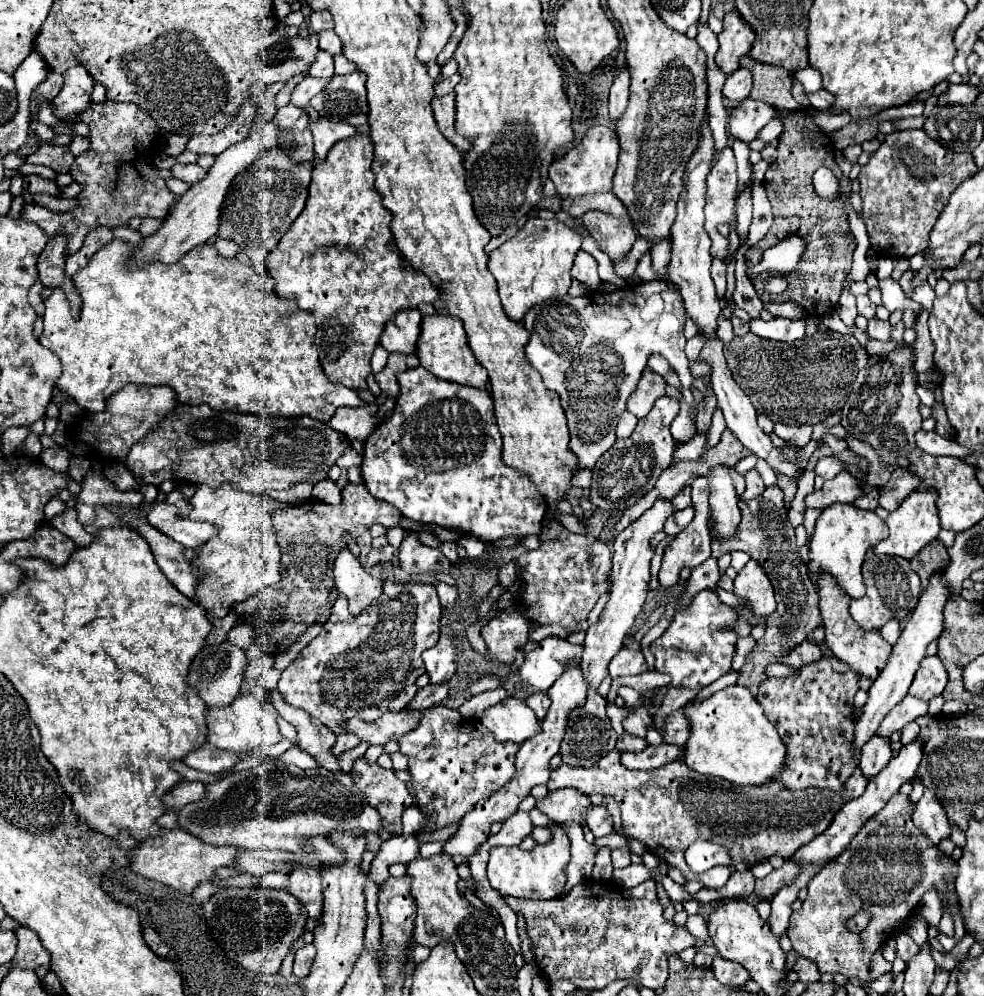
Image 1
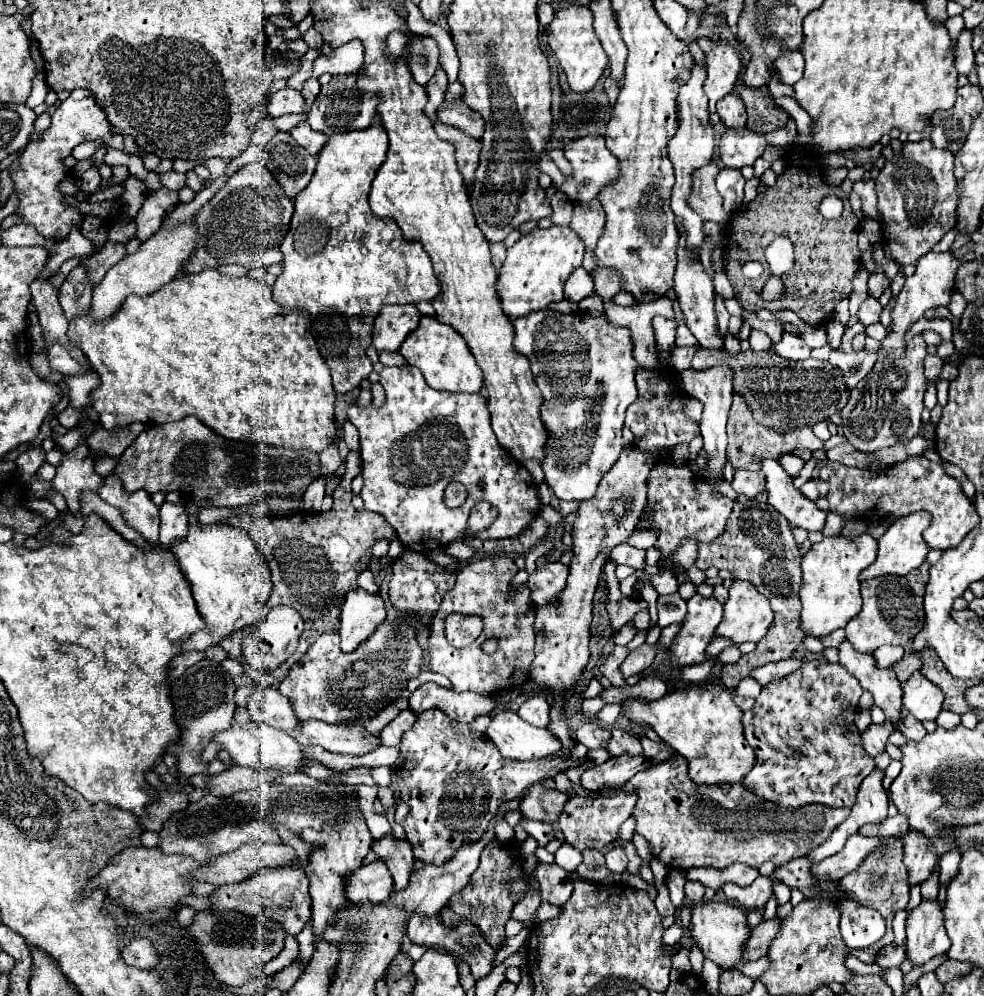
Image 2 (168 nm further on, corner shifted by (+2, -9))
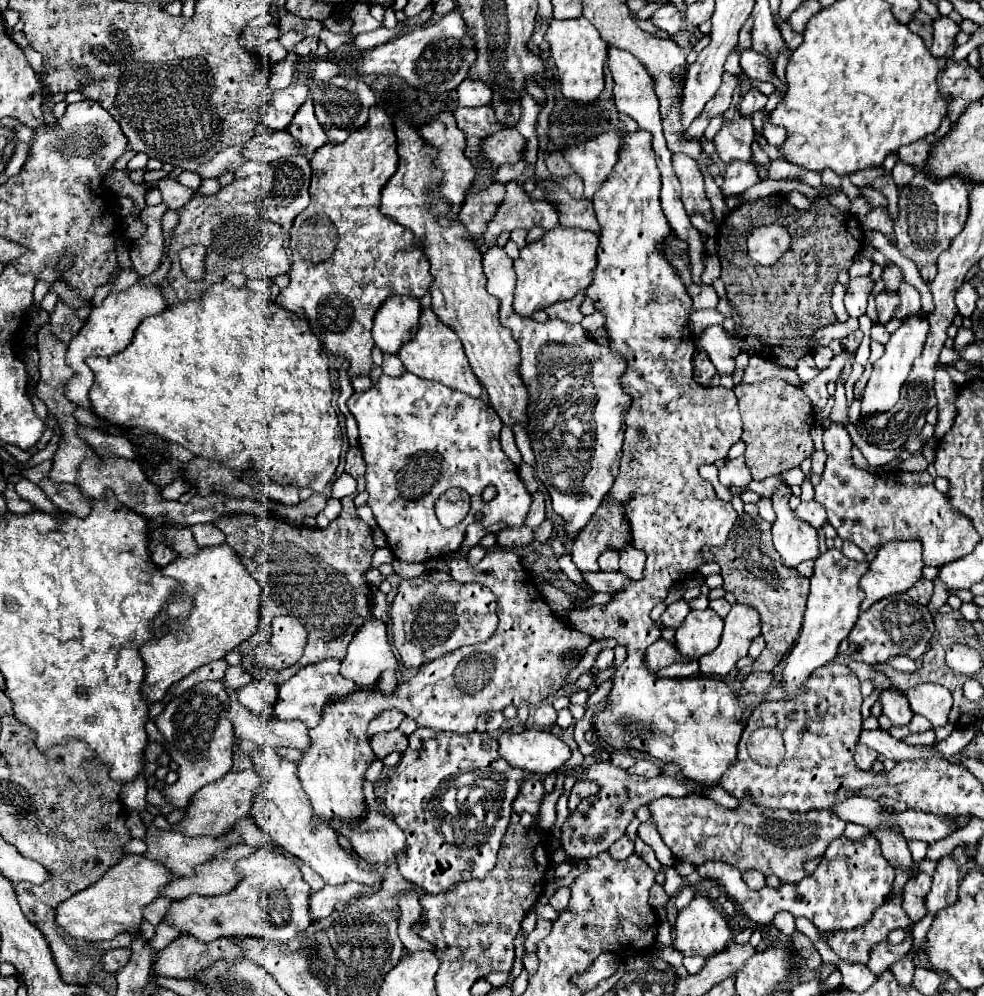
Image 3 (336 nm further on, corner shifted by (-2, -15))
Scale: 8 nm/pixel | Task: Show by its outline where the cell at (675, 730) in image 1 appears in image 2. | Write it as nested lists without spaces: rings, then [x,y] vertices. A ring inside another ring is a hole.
[[[642,738],[642,746],[644,746],[644,756],[646,758],[650,758],[650,760],[654,760],[654,762],[664,762],[664,760],[668,760],[668,758],[672,758],[672,756],[676,756],[676,752],[674,752],[674,748],[670,746],[670,744],[666,744],[666,742],[652,742],[650,738]]]

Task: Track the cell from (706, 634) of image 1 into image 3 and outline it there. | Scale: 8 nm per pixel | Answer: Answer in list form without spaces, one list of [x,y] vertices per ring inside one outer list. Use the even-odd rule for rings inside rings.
[[[690,610],[676,630],[676,648],[682,656],[698,660],[718,646],[722,628],[724,622],[714,610]]]

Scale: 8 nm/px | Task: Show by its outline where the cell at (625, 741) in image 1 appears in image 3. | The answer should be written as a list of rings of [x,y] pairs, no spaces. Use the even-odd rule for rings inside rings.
[[[616,750],[616,752],[612,752],[612,764],[614,766],[618,766],[618,768],[624,768],[624,770],[628,770],[632,764],[634,764],[636,760],[628,754],[628,752],[620,752],[620,750]]]

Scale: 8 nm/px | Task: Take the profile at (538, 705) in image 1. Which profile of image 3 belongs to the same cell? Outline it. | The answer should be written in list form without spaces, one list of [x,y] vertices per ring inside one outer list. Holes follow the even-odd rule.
[[[544,702],[542,706],[538,706],[536,712],[534,712],[534,722],[540,724],[540,726],[554,724],[556,722],[556,710],[554,710],[554,706],[550,702]]]

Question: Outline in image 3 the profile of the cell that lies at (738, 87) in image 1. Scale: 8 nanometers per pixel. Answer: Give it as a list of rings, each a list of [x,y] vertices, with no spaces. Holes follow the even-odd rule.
[[[734,116],[730,126],[724,126],[714,136],[716,154],[726,166],[734,160],[748,162],[752,158],[752,150],[750,150],[752,142],[754,142],[754,126],[752,120],[744,116]]]

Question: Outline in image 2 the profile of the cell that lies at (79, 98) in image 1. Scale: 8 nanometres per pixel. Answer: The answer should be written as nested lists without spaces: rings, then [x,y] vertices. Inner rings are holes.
[[[76,88],[70,92],[66,100],[60,102],[56,112],[52,114],[50,128],[42,134],[40,142],[28,144],[20,158],[12,162],[10,172],[16,186],[16,194],[20,198],[18,212],[22,214],[24,222],[30,222],[36,226],[36,230],[44,236],[68,236],[72,224],[82,222],[82,214],[76,208],[64,206],[64,194],[56,190],[56,186],[64,180],[66,168],[62,164],[62,158],[72,152],[74,146],[86,142],[86,140],[102,140],[110,148],[118,148],[118,144],[124,144],[122,136],[114,136],[110,132],[110,122],[106,120],[106,114],[100,110],[100,106],[94,102],[94,96],[88,90]]]

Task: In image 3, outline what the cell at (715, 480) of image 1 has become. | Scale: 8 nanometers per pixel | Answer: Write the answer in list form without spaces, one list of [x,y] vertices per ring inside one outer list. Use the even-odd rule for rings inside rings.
[[[722,326],[706,328],[698,336],[698,344],[706,350],[720,374],[734,372],[734,358],[740,354],[740,340],[732,332],[726,332]]]

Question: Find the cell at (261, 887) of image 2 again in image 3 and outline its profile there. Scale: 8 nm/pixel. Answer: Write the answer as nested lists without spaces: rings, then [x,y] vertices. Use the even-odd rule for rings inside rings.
[[[258,848],[252,856],[238,860],[238,872],[240,882],[232,892],[176,900],[166,912],[164,922],[202,942],[212,942],[220,936],[260,936],[276,942],[288,942],[310,926],[310,886],[302,880],[302,872],[290,856],[274,848]]]

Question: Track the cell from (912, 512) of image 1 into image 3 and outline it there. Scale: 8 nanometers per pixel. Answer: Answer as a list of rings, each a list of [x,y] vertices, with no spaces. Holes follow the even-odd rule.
[[[908,540],[908,542],[888,542],[884,544],[878,552],[876,558],[870,562],[868,572],[860,580],[860,588],[864,590],[866,598],[862,602],[862,610],[870,608],[878,600],[892,596],[892,594],[902,594],[912,588],[912,584],[922,576],[922,544],[918,540]]]

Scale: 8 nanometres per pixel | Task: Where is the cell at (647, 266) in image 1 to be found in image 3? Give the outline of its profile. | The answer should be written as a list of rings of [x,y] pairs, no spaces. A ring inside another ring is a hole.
[[[594,312],[594,314],[586,316],[586,318],[580,322],[580,326],[582,326],[586,332],[596,332],[598,328],[604,326],[604,316],[602,316],[600,312]]]

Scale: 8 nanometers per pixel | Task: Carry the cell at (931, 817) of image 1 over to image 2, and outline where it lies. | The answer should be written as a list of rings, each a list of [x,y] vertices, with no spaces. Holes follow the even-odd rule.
[[[908,830],[904,842],[904,864],[910,872],[910,884],[928,880],[940,864],[940,858],[942,856],[936,856],[934,850],[930,850],[930,840],[926,836],[918,834],[918,830]]]

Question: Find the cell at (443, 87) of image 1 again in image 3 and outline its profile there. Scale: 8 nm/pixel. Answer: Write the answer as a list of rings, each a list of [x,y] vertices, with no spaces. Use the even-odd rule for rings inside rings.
[[[502,130],[496,132],[494,136],[490,136],[486,140],[486,144],[482,144],[482,152],[496,164],[516,164],[518,160],[522,160],[524,156],[524,148],[526,148],[526,138],[522,134],[518,134],[518,130]]]

